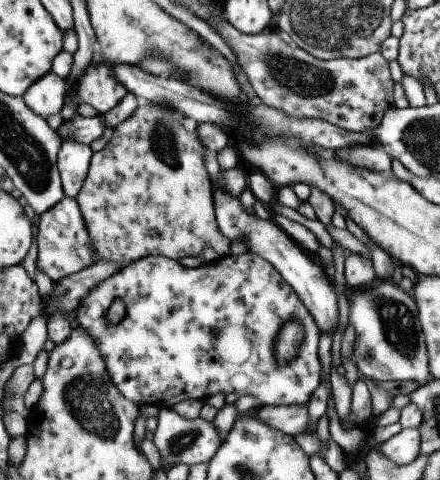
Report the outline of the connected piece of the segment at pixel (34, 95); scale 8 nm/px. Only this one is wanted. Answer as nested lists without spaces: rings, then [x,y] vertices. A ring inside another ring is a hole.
[[[50,72],[34,83],[23,97],[38,115],[50,117],[64,109],[69,89],[67,85],[67,80],[56,72]]]

